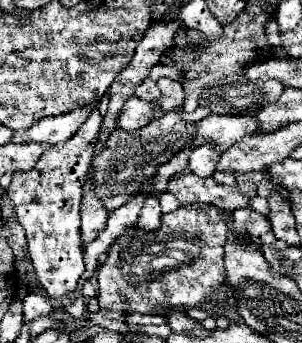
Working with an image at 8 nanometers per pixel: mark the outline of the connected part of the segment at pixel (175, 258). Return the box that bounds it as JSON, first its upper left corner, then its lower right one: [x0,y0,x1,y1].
[97,204,229,314]

